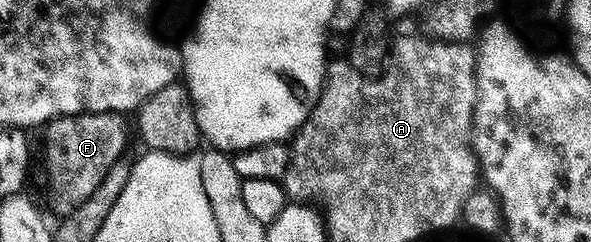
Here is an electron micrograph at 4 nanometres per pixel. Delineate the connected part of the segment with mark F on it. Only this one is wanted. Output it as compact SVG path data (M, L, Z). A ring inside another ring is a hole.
M81 112L78 116L57 116L55 120L48 121L44 132L44 149L38 152L38 160L40 156L40 180L44 183L44 200L48 203L48 208L53 212L56 218L70 214L70 210L78 210L78 206L82 206L82 202L86 202L86 198L90 198L90 194L94 194L94 190L98 190L98 182L102 182L102 178L106 178L106 174L110 170L110 166L114 166L114 162L120 160L124 155L124 147L128 144L128 124L123 115L119 112Z

